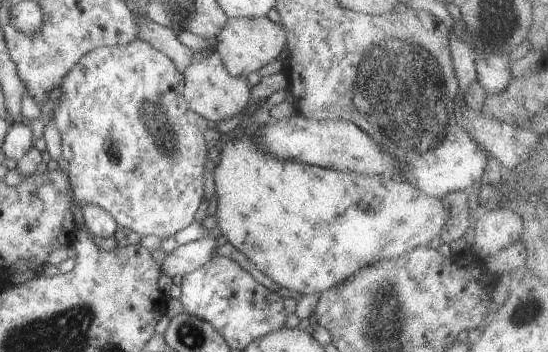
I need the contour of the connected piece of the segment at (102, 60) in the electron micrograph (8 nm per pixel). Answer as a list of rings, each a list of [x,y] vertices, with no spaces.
[[[132,39],[126,45],[104,46],[88,51],[86,55],[82,55],[82,59],[78,59],[74,63],[74,67],[64,75],[62,85],[60,87],[60,97],[48,107],[51,122],[54,123],[58,133],[60,133],[61,151],[63,157],[68,163],[68,180],[70,181],[71,191],[73,192],[74,201],[80,207],[84,205],[96,205],[100,209],[104,209],[117,227],[129,229],[137,233],[140,238],[142,236],[152,235],[160,239],[166,240],[178,231],[187,227],[194,218],[196,209],[200,206],[203,199],[203,182],[205,169],[205,154],[209,148],[209,144],[205,139],[205,133],[208,125],[198,113],[194,113],[188,106],[183,97],[184,79],[183,73],[177,71],[174,63],[156,50],[150,43],[140,39]]]

